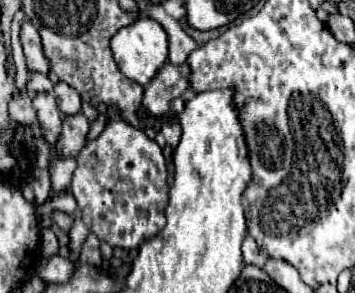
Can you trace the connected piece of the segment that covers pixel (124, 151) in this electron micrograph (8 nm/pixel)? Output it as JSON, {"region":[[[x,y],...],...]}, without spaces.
{"region":[[[113,117],[101,131],[101,135],[89,141],[77,155],[77,169],[73,171],[71,191],[81,209],[83,223],[99,237],[99,241],[109,243],[111,247],[137,249],[141,241],[155,237],[165,227],[165,209],[169,203],[167,187],[167,163],[161,147],[145,135],[143,129],[129,125],[127,121]]]}

